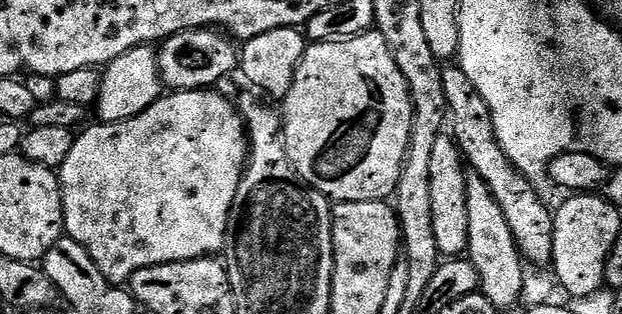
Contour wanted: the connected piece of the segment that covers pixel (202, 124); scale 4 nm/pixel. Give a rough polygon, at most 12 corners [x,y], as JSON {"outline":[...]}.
{"outline":[[165,93],[58,168],[67,237],[115,286],[223,251],[235,101]]}

